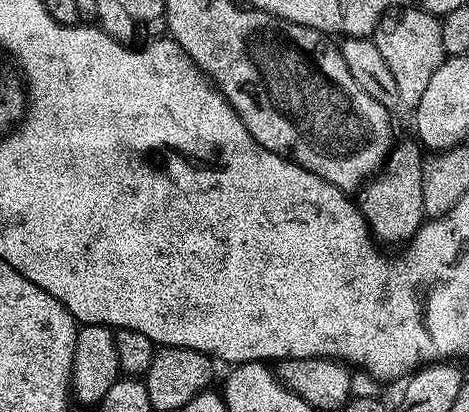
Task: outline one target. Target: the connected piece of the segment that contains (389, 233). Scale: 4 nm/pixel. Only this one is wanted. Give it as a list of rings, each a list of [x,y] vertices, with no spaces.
[[[415,140],[412,141],[404,142],[397,149],[393,148],[383,171],[369,180],[358,193],[360,213],[371,229],[373,238],[380,243],[385,243],[384,241],[406,243],[426,220],[422,203],[424,157],[421,146]]]

